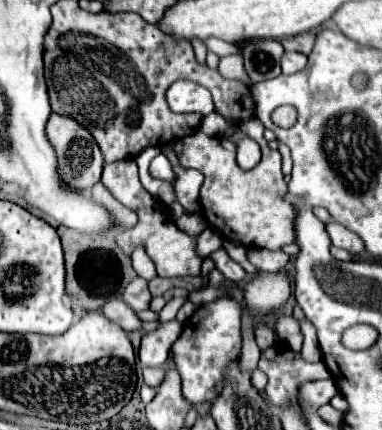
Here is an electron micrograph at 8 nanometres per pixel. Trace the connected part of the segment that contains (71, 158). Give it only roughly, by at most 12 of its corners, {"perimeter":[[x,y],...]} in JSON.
{"perimeter":[[51,114],[47,140],[59,178],[89,192],[101,180],[103,154],[85,128]]}

